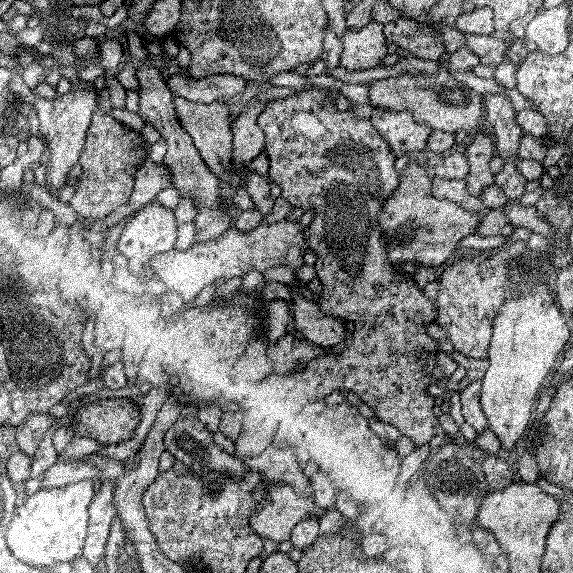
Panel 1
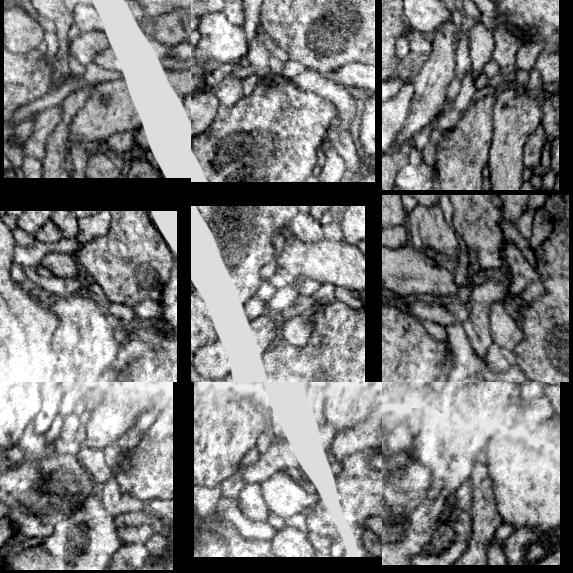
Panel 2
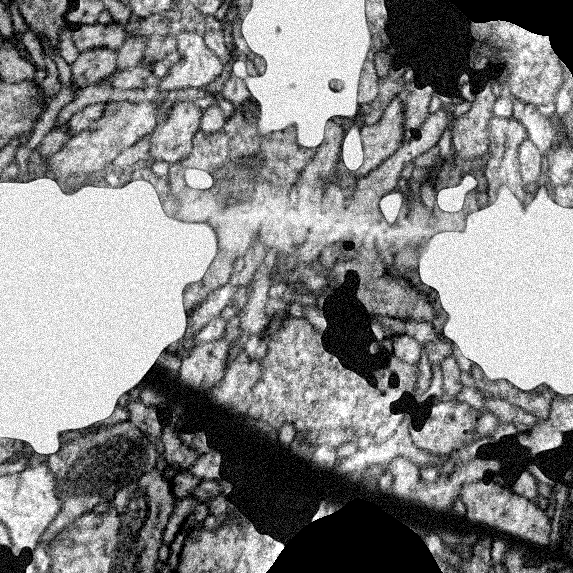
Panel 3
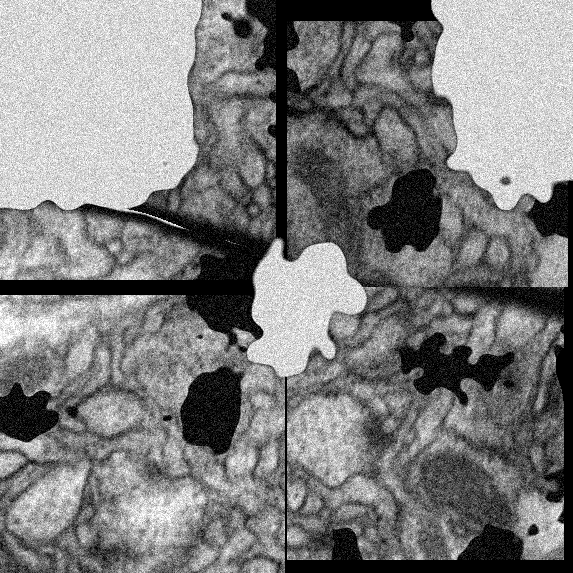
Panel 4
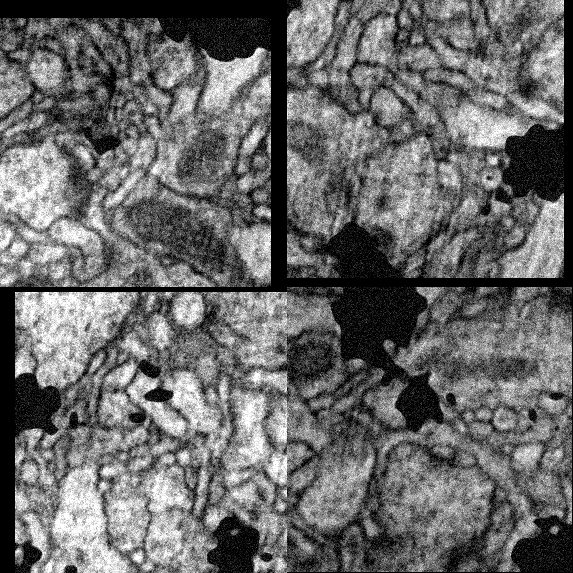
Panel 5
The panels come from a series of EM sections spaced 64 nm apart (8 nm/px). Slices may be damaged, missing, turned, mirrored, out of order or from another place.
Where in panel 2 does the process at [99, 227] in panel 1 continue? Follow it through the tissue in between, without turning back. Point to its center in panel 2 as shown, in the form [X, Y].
[418, 181]

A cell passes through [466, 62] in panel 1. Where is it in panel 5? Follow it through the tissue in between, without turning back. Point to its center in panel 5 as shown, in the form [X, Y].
[417, 58]

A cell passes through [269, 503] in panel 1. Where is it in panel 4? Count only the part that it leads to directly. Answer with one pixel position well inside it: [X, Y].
[267, 524]

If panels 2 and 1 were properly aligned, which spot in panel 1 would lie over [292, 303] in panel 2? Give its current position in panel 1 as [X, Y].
[285, 289]

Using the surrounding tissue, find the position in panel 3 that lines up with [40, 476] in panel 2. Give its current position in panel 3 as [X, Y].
[96, 445]

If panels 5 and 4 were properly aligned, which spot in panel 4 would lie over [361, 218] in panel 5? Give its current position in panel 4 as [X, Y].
[362, 257]

